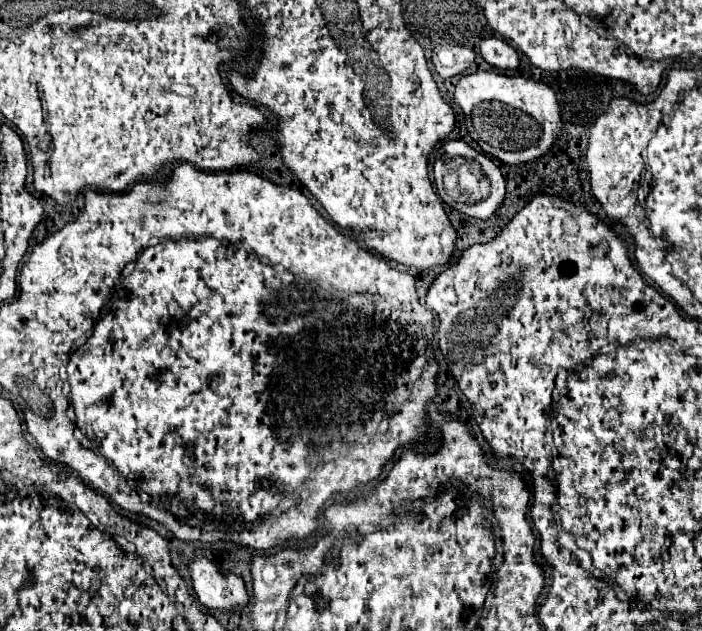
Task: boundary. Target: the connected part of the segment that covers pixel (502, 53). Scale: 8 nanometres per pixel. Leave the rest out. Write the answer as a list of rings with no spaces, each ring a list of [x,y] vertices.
[[[485,38],[481,42],[481,56],[487,64],[499,70],[515,70],[519,66],[519,56],[515,48],[501,38]]]

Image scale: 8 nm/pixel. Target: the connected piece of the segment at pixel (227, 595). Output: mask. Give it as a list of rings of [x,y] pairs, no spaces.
[[[203,556],[189,564],[189,572],[193,578],[195,594],[203,606],[227,612],[249,604],[249,594],[241,576],[221,570],[217,564]]]

